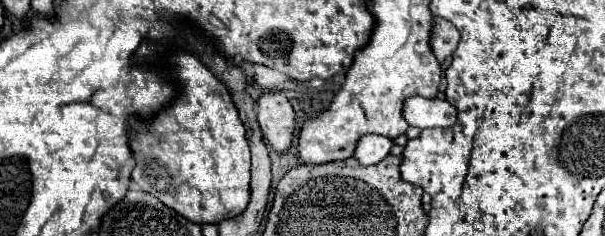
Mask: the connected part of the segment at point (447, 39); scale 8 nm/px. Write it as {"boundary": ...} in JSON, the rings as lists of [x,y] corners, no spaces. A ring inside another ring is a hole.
{"boundary":[[[433,16],[433,28],[431,28],[431,50],[439,62],[443,62],[447,56],[455,52],[459,44],[459,32],[457,28],[445,20]]]}

